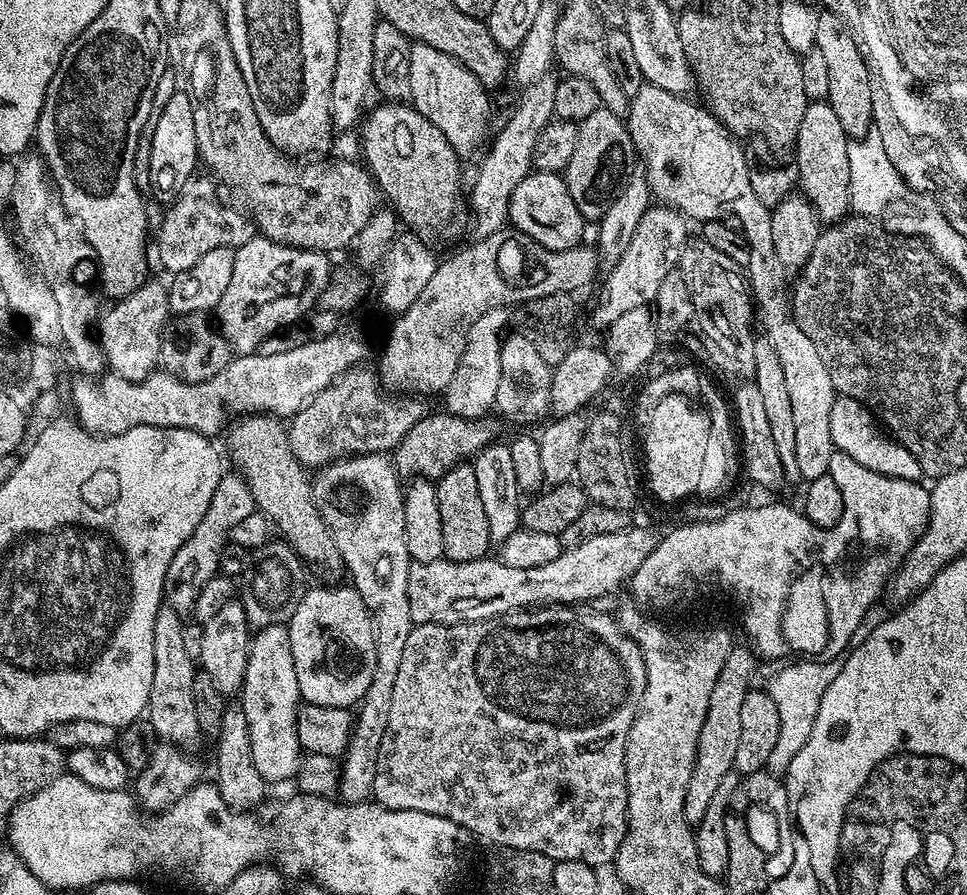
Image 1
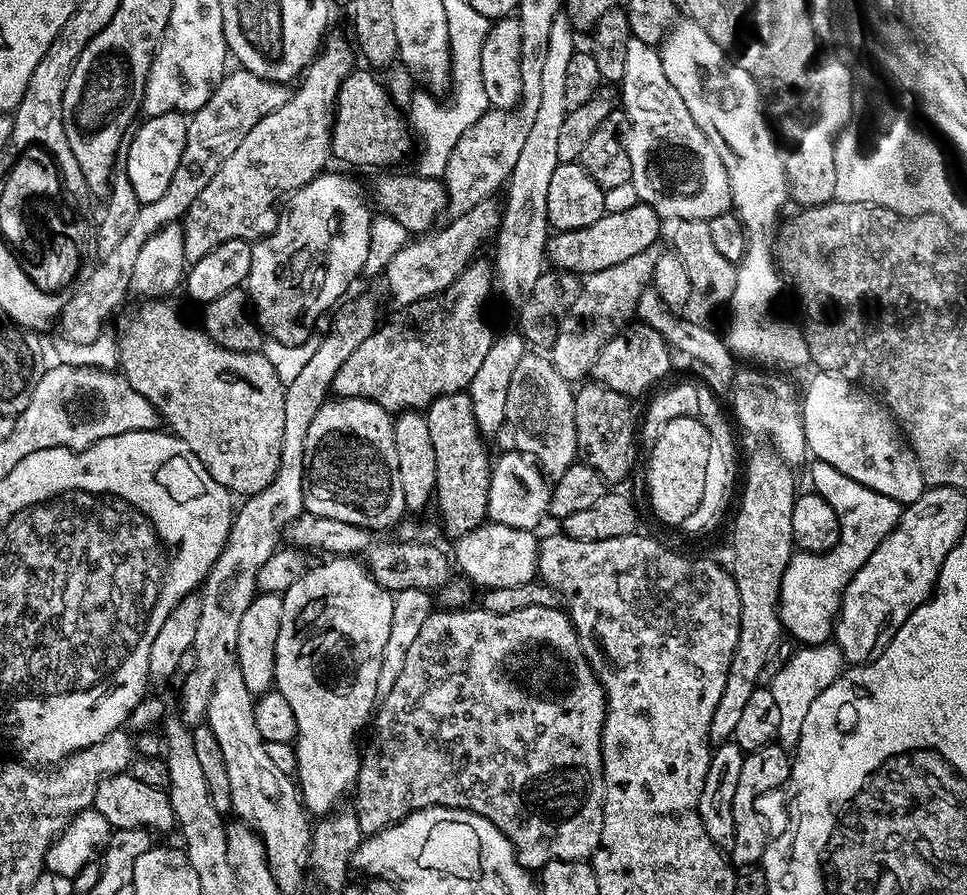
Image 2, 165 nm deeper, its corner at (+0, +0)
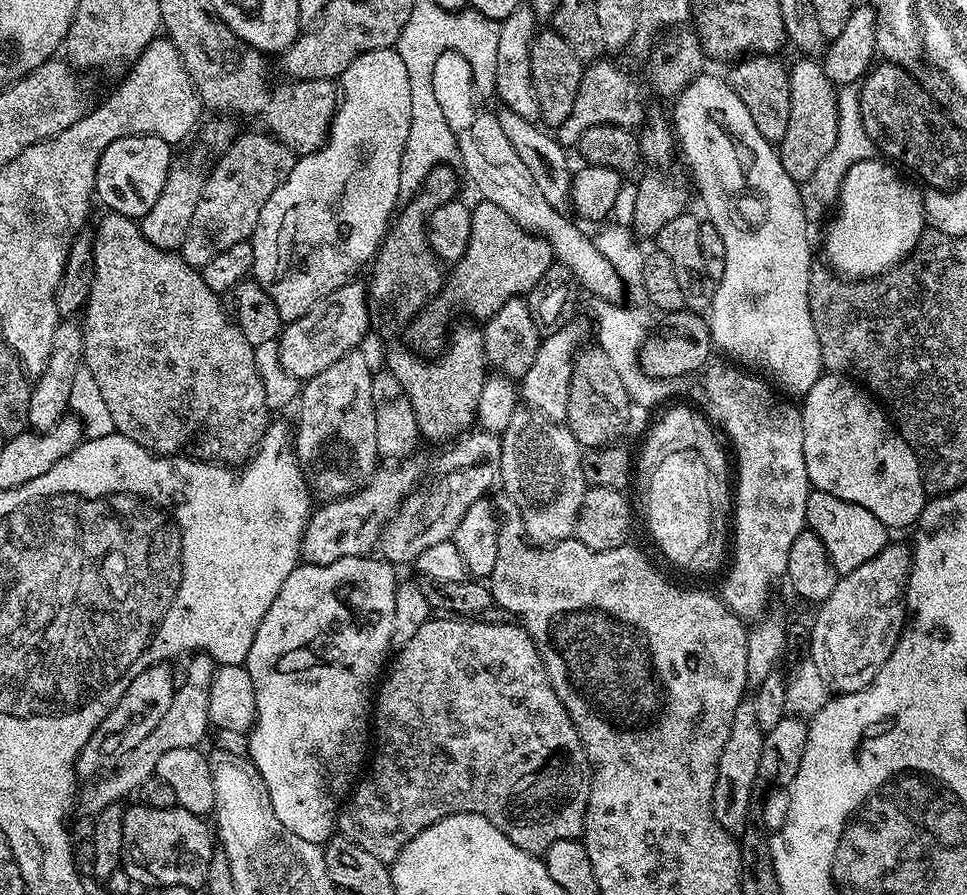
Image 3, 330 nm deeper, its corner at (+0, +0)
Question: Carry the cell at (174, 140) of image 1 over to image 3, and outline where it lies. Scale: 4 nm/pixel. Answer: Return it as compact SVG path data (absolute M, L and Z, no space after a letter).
M123 136L118 142L110 142L98 162L95 195L109 212L139 218L158 202L162 186L166 186L168 172L174 159L173 145L157 136Z

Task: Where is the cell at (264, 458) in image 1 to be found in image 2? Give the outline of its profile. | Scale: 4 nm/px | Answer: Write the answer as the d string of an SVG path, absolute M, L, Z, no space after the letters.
M148 298L143 301L141 308L136 308L128 316L128 321L124 324L124 329L118 332L118 368L122 373L127 384L132 387L135 392L142 394L142 398L149 400L156 407L159 419L166 423L167 431L171 432L182 442L186 442L186 446L190 446L190 450L198 458L198 462L202 462L202 466L206 466L206 470L210 474L210 478L214 478L214 482L218 482L229 492L240 498L247 498L258 494L262 490L266 490L266 486L274 478L274 474L278 470L278 462L282 454L282 429L284 429L284 421L286 415L286 402L284 401L285 381L280 381L280 376L276 373L276 368L270 361L264 357L263 351L259 352L234 352L226 350L218 346L213 340L204 333L203 327L195 326L191 328L182 317L176 313L176 308L164 298Z

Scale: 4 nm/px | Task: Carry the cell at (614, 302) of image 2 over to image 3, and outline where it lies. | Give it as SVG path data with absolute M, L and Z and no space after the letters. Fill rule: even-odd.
M569 319L560 327L547 333L538 346L538 354L534 354L534 363L518 384L518 392L523 403L533 412L548 420L564 422L568 419L568 403L570 402L570 378L572 363L576 361L578 346L585 343L584 335L589 335L590 328L580 320ZM569 323L569 324L568 324ZM581 343L581 344L580 344ZM580 344L580 345L576 345Z

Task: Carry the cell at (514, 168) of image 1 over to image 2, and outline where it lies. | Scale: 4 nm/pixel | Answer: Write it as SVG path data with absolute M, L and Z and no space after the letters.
M495 199L484 200L472 210L455 217L450 222L453 224L446 225L441 232L433 231L423 238L413 239L398 250L382 271L383 278L388 279L388 292L397 300L397 305L430 300L445 292L458 278L458 274L472 263L479 253L476 251L487 240L489 243L495 237L500 228L501 211L501 205Z

